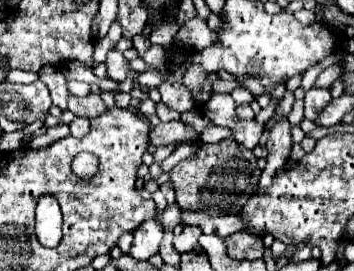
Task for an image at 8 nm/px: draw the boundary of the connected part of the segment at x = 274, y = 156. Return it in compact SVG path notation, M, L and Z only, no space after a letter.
M282 116L268 132L268 140L266 140L266 148L268 148L268 158L266 160L268 160L268 164L262 170L260 186L272 184L272 178L276 176L276 172L288 162L290 146L292 146L290 124L288 124L288 118Z

